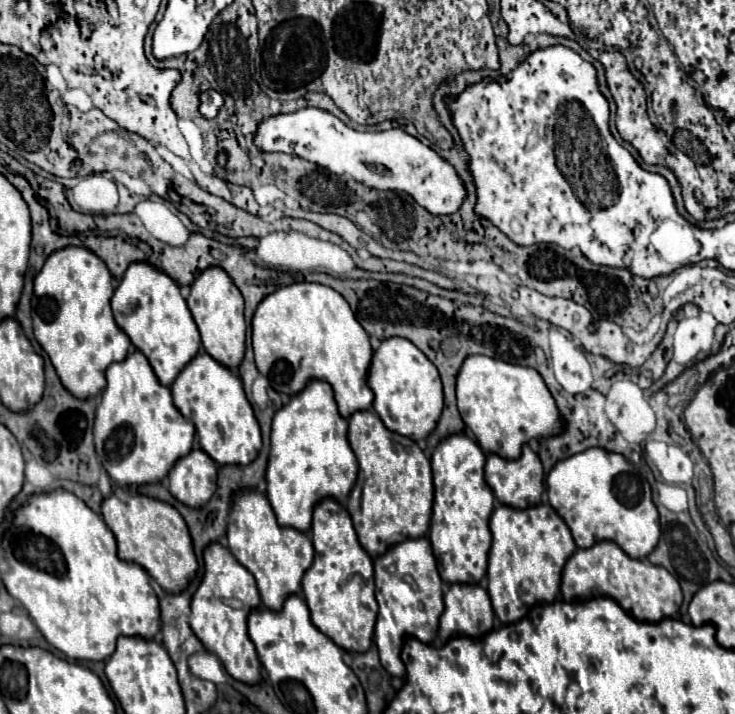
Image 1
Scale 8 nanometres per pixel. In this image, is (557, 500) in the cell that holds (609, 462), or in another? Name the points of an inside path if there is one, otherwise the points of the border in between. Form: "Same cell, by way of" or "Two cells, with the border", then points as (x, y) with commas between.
Same cell, by way of (581, 480)

